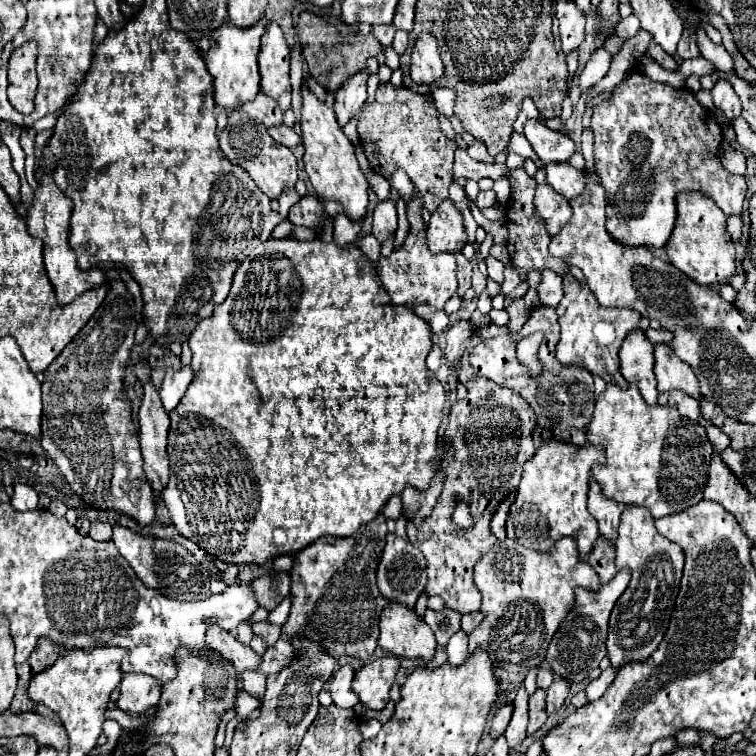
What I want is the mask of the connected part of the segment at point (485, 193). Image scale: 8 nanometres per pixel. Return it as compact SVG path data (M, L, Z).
M480 190L476 204L478 204L480 210L494 206L494 204L496 204L496 194L494 194L494 190Z

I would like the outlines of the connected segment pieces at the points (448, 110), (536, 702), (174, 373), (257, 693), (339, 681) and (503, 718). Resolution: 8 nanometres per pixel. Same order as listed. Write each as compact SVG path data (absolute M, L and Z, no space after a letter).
M436 88L432 92L434 100L436 100L436 108L444 114L444 116L452 116L452 108L456 102L456 90L448 90L448 88Z
M536 690L530 696L530 722L528 722L528 736L534 734L538 728L542 728L542 724L546 722L548 714L546 714L546 690Z
M190 366L180 368L180 370L172 370L172 368L166 370L164 382L160 386L160 398L162 398L162 404L166 410L174 410L180 404L190 382L192 382Z
M245 670L242 673L244 689L257 699L262 699L266 690L266 676L262 673L252 673Z
M342 666L334 674L334 680L330 680L328 692L332 696L332 704L336 704L338 708L352 708L358 704L356 694L352 694L352 678L354 670L350 666Z
M506 704L506 706L502 706L502 708L496 712L496 716L494 716L494 720L492 720L490 736L492 736L492 738L502 736L504 730L506 730L506 726L508 726L508 722L510 722L510 718L512 718L512 704Z

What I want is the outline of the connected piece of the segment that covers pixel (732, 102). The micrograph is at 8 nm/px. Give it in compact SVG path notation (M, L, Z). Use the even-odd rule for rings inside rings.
M716 82L716 86L712 88L712 98L714 98L714 108L720 110L724 114L724 122L726 126L732 126L732 120L740 116L740 100L736 98L736 92L732 90L732 86L728 86L728 82Z

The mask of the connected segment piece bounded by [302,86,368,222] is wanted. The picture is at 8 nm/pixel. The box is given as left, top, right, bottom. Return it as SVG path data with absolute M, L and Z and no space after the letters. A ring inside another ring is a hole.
M302 86L302 136L304 136L304 170L310 184L322 200L342 204L344 214L352 220L364 220L368 214L368 182L354 156L354 146L340 130L334 110L322 104L306 86Z

